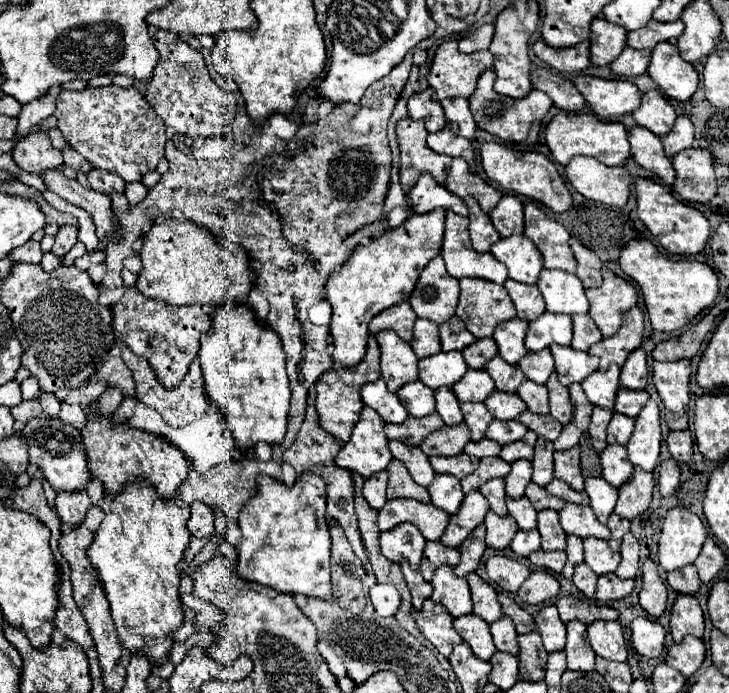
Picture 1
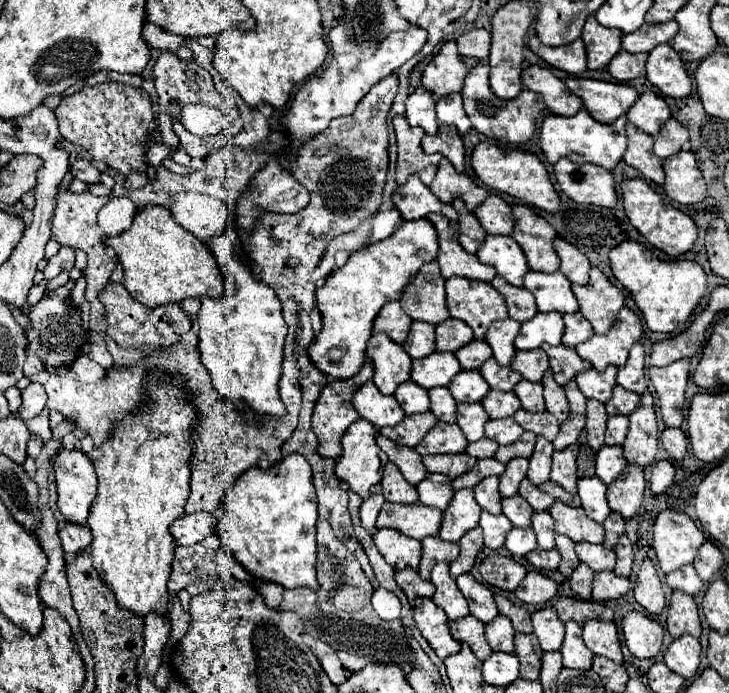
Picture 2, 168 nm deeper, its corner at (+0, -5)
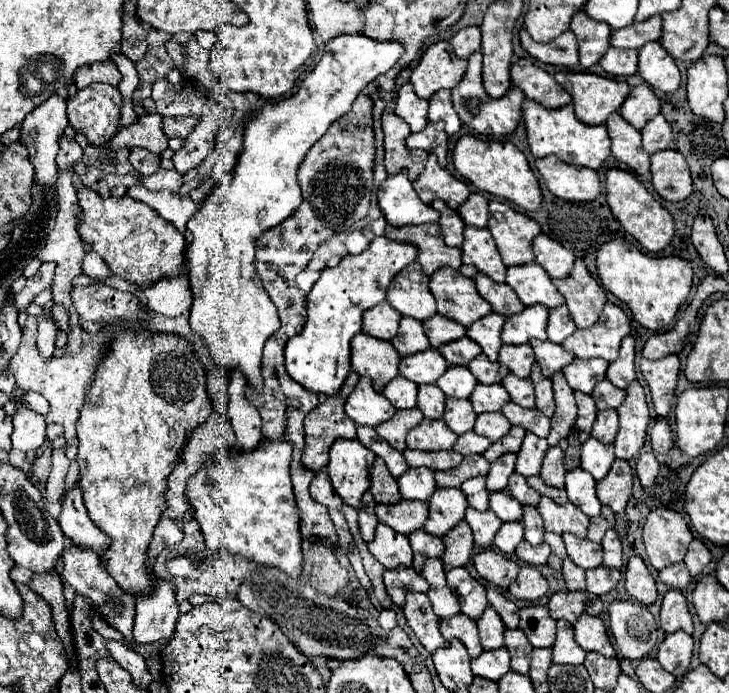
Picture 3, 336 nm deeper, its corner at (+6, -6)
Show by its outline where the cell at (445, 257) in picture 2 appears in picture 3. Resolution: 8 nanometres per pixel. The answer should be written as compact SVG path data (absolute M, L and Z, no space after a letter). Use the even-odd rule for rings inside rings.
M420 224L420 226L386 226L386 238L394 242L408 242L418 248L418 262L422 264L422 272L426 276L434 274L440 266L452 266L460 274L474 278L478 270L474 266L462 264L460 248L448 248L440 234L438 224Z

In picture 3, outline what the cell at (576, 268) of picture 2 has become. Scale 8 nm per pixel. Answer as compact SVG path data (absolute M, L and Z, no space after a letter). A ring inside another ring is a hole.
M538 234L534 238L532 248L536 262L540 262L540 266L546 270L550 278L566 278L570 274L574 264L574 254L568 248L548 238L546 234Z

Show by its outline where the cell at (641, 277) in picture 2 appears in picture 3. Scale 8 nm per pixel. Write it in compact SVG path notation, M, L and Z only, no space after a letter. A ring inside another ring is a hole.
M622 238L606 242L596 256L602 286L632 310L636 322L654 332L660 332L672 324L672 318L692 288L692 266L688 260L678 256L654 258L642 254L636 246L626 244Z

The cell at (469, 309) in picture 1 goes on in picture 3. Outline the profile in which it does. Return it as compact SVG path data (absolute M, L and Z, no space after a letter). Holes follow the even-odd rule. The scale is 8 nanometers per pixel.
M440 268L430 276L428 288L438 302L438 314L444 314L462 326L470 326L478 318L492 312L492 306L478 296L472 278L462 276L454 268Z

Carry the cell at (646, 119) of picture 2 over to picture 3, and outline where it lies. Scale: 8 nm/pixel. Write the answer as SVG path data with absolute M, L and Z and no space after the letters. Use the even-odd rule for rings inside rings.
M648 84L632 88L628 98L620 106L620 114L638 130L642 130L646 122L652 120L658 112L660 112L660 100Z

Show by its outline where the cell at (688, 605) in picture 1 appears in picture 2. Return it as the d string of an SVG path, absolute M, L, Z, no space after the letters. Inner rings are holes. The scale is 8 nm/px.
M680 591L672 593L666 627L674 639L682 637L684 633L688 633L696 639L700 637L700 633L702 633L700 615L698 615L698 607L696 607L696 601L692 595L686 595Z

